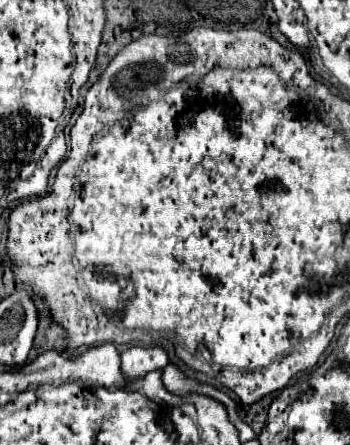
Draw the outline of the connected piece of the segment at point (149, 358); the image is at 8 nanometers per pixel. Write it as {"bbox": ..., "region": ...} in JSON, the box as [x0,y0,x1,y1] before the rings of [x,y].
{"bbox":[121,346,169,382],"region":[[[133,346],[121,354],[121,372],[129,382],[143,378],[147,372],[161,370],[169,364],[163,348],[141,348]]]}

